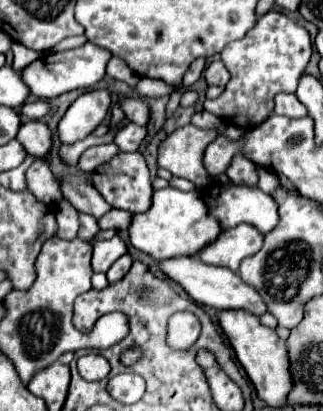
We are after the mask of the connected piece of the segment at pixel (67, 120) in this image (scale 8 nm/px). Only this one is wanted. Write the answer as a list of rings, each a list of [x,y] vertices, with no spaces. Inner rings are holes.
[[[107,89],[87,91],[79,95],[65,111],[63,119],[59,121],[57,133],[61,143],[71,145],[79,139],[85,139],[89,133],[93,133],[95,127],[103,123],[109,105],[111,105],[111,95]]]

